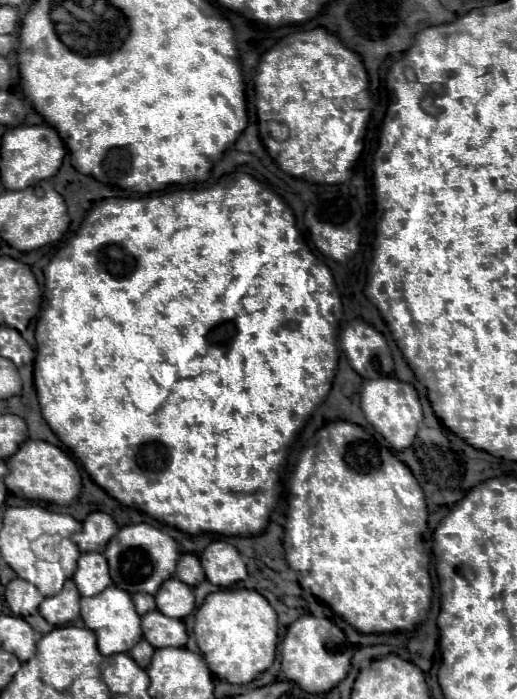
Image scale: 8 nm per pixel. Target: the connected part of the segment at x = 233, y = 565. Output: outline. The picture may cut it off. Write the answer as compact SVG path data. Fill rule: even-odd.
M212 541L200 555L206 579L218 587L230 587L248 577L238 549L226 541Z

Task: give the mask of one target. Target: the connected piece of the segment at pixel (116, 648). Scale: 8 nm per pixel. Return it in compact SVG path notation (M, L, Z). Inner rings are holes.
M112 585L108 589L104 589L102 593L94 595L94 597L84 597L80 601L82 605L82 619L84 625L88 629L92 629L98 637L98 649L102 655L112 655L112 653L128 653L132 649L132 645L136 645L136 641L142 639L142 629L140 629L140 615L136 613L130 595Z

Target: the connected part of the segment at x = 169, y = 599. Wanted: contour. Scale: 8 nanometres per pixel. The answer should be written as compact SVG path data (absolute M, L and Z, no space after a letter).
M170 577L168 581L164 581L164 585L158 589L154 597L156 597L158 611L164 613L166 617L182 619L194 611L192 587L182 583L176 577Z

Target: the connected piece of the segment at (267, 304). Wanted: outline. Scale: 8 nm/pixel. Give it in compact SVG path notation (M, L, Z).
M236 172L236 173L231 173L231 174L230 174L230 175L224 175L224 177L222 177L222 181L220 181L220 182L218 182L218 183L216 183L216 184L215 184L215 185L214 185L214 186L212 186L212 187L209 187L209 188L204 188L204 189L176 189L176 191L170 191L170 192L163 192L163 193L160 193L160 194L158 194L158 195L146 195L146 197L138 197L138 199L128 199L128 197L110 197L110 199L102 199L102 201L96 201L96 203L94 203L94 205L92 205L92 209L90 209L90 211L88 211L88 215L86 215L86 217L84 217L84 221L82 221L82 227L80 227L80 228L79 228L79 229L78 229L78 230L77 230L77 231L76 231L76 232L75 232L75 233L74 233L74 234L73 234L73 235L72 235L72 237L71 237L71 239L70 239L70 240L69 240L69 241L68 241L68 243L66 243L66 245L64 245L64 246L62 246L62 248L60 248L60 250L59 250L59 251L58 251L58 252L57 252L57 253L56 253L56 255L54 255L54 259L52 259L52 261L50 261L50 263L48 263L48 265L46 265L46 267L44 267L44 277L45 277L45 285L44 285L44 299L46 299L46 301L44 301L44 309L42 309L42 315L40 315L40 319L38 319L38 323L36 323L36 357L35 357L35 360L34 360L34 387L36 387L36 395L38 395L38 403L40 403L40 409L42 409L42 417L44 417L44 419L46 419L46 423L48 423L48 425L50 425L50 429L52 429L52 431L54 431L54 433L56 433L56 435L58 435L58 439L60 439L60 441L62 441L62 443L64 443L64 445L66 445L66 447L68 447L68 449L70 449L70 451L72 451L72 453L74 453L74 455L76 455L76 459L78 459L78 461L80 461L80 463L82 463L82 465L84 465L84 469L86 469L86 471L88 471L88 475L90 475L90 477L92 477L92 479L94 479L94 481L96 481L96 483L98 483L98 485L100 485L100 487L102 487L102 489L104 489L104 491L106 491L106 493L108 493L108 495L112 495L112 497L114 497L114 499L116 499L116 501L120 501L120 503L122 503L122 505L126 505L126 507L132 507L132 509L140 509L140 511L142 511L142 513L146 513L146 515L150 515L150 517L152 517L152 519L156 519L156 521L160 521L160 523L166 523L166 525L172 525L172 527L176 527L176 529L182 529L182 531L184 531L184 533L190 533L190 535L200 535L200 533L212 533L212 534L215 534L215 535L219 535L219 536L223 536L223 537L231 537L231 536L248 536L248 535L258 535L258 533L262 533L262 529L264 529L264 527L266 527L266 523L268 523L268 517L270 517L270 511L272 511L272 509L274 509L274 505L276 505L276 501L278 501L278 497L280 497L280 491L282 491L282 481L280 481L280 469L282 469L282 465L284 465L284 461L285 461L285 460L286 460L286 451L288 451L288 447L290 447L290 444L291 444L291 443L292 443L292 439L295 439L295 436L296 436L296 434L297 434L297 433L298 433L298 431L300 431L300 429L302 429L302 427L304 427L304 423L306 423L306 419L308 419L308 417L310 417L310 415L312 415L312 411L314 411L314 410L315 410L315 409L316 409L316 407L318 407L318 406L319 406L319 405L320 405L320 404L321 404L321 403L322 403L322 402L323 402L323 400L324 400L324 397L326 397L326 393L328 393L328 391L330 391L330 387L332 387L332 379L334 379L334 371L336 371L336 365L338 365L338 347L336 347L336 331L338 331L338 319L336 319L336 315L334 315L334 312L346 312L346 311L340 311L340 309L342 309L342 306L343 306L343 304L342 304L342 301L341 301L341 297L342 297L342 291L340 291L340 287L338 287L338 281L336 281L336 273L334 273L334 267L332 267L332 263L336 263L336 261L335 261L335 260L333 260L333 259L330 259L330 257L326 257L326 256L325 256L325 262L324 262L324 261L321 261L321 260L320 260L320 259L319 259L319 258L318 258L318 257L317 257L317 256L316 256L316 255L315 255L315 254L314 254L314 253L313 253L313 251L312 251L312 250L311 250L311 249L310 249L310 247L308 247L308 243L306 243L306 240L305 240L305 238L304 238L304 237L303 237L303 235L302 235L302 233L301 233L301 234L300 234L300 233L298 233L298 229L296 229L296 223L294 223L294 215L292 215L292 209L290 209L290 207L288 207L288 205L286 205L286 203L284 203L284 201L282 201L282 199L280 199L280 197L278 197L278 195L276 195L276 193L274 193L274 191L270 191L270 189L266 189L266 187L264 187L264 185L260 185L260 183L258 183L258 181L256 181L256 179L254 179L254 177L252 177L252 175L248 175L248 173L239 173L239 172Z

